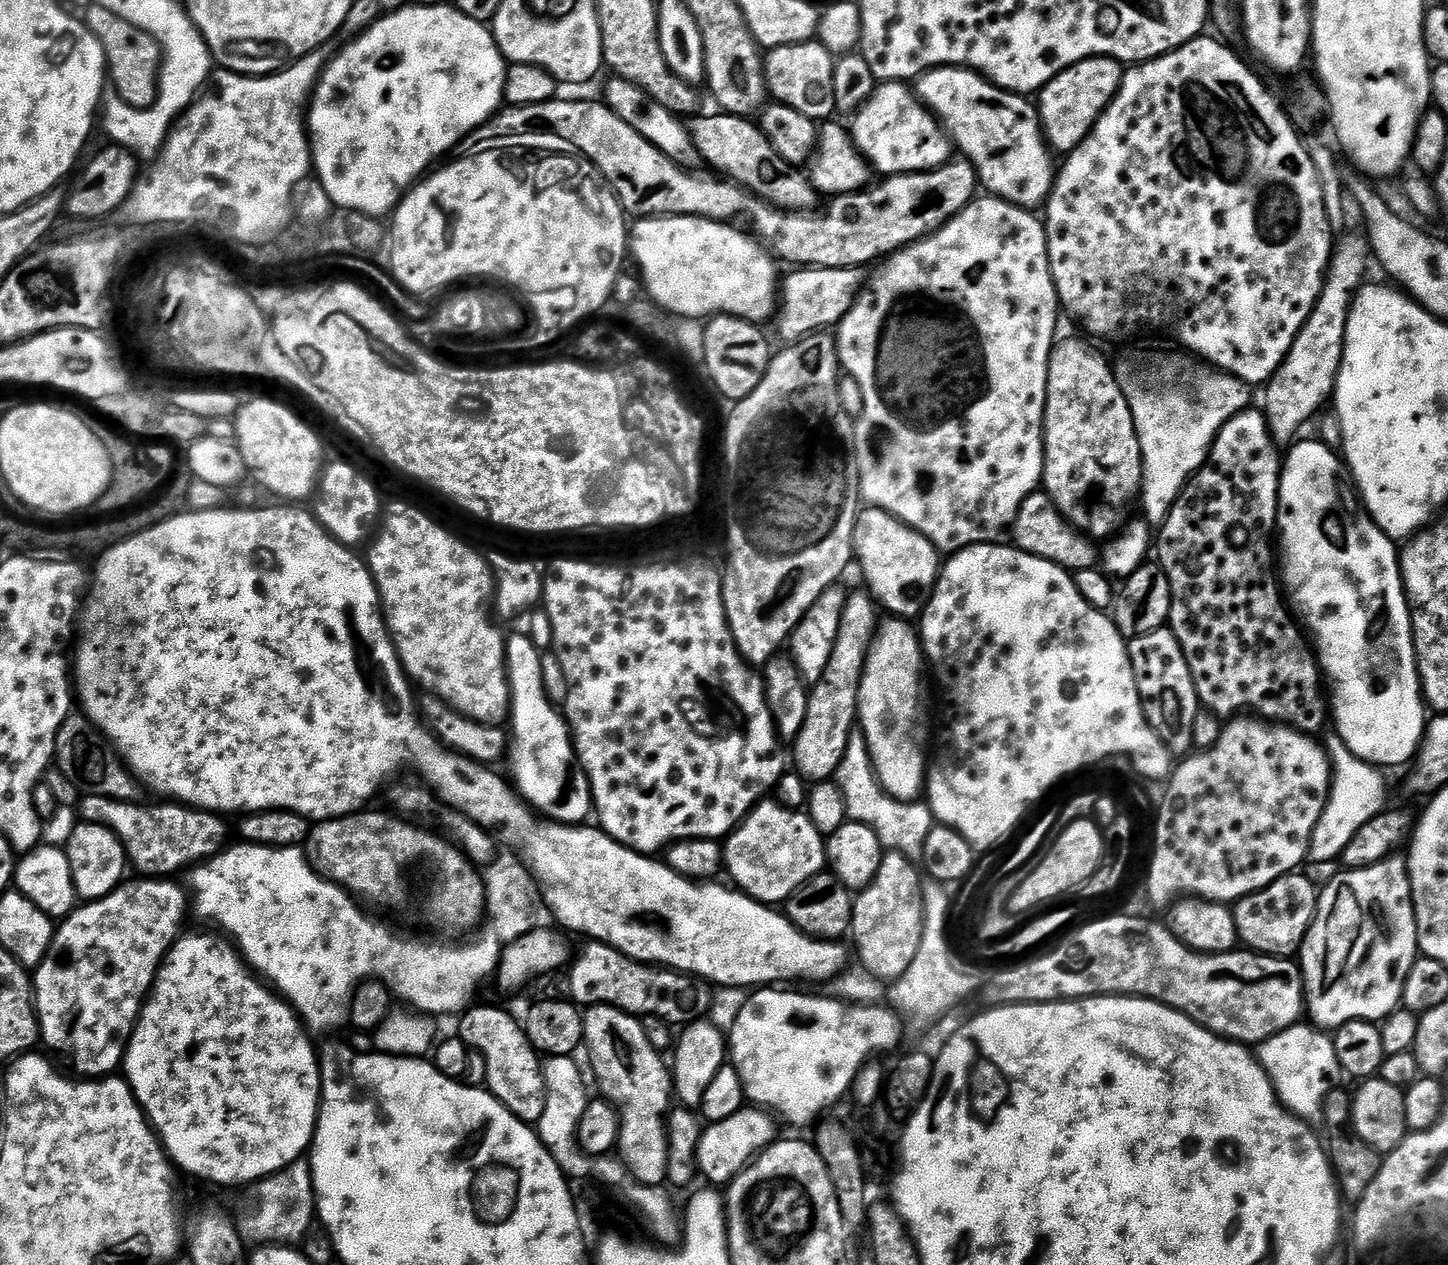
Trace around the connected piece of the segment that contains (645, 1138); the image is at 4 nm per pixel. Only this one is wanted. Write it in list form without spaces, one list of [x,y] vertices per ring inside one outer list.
[[[608,1004],[591,1005],[583,1013],[584,1043],[588,1056],[592,1059],[592,1072],[596,1075],[596,1084],[600,1087],[599,1095],[608,1101],[619,1113],[620,1133],[618,1156],[627,1168],[627,1175],[639,1185],[660,1186],[667,1181],[667,1134],[665,1119],[673,1103],[673,1086],[669,1065],[665,1058],[651,1046],[646,1038],[641,1021],[629,1012],[611,1008]]]

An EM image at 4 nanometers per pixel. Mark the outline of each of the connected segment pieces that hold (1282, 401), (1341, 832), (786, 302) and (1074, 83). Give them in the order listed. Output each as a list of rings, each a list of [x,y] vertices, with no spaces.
[[[1363,231],[1344,232],[1335,237],[1324,285],[1312,313],[1294,338],[1282,366],[1263,385],[1262,411],[1277,445],[1288,446],[1301,435],[1300,427],[1327,402],[1336,391],[1336,379],[1344,353],[1346,322],[1352,309],[1352,297],[1365,283],[1370,262],[1369,240]]]
[[[1338,734],[1331,735],[1325,735],[1322,743],[1332,762],[1332,784],[1328,787],[1328,801],[1322,810],[1322,818],[1318,818],[1318,826],[1314,826],[1308,847],[1308,860],[1316,864],[1328,864],[1339,858],[1350,843],[1350,838],[1354,838],[1354,834],[1358,834],[1358,830],[1362,830],[1370,818],[1385,811],[1384,799],[1388,796],[1384,789],[1385,773],[1377,765],[1367,764],[1355,756]]]
[[[804,266],[799,270],[792,270],[785,280],[783,277],[778,288],[778,311],[774,316],[776,332],[784,339],[783,343],[794,344],[805,336],[831,329],[838,324],[858,295],[856,275],[851,268]]]
[[[1091,56],[1088,60],[1059,72],[1048,85],[1040,89],[1038,93],[1040,127],[1043,129],[1046,144],[1053,153],[1072,152],[1086,139],[1088,131],[1094,127],[1098,117],[1116,97],[1124,74],[1125,69],[1121,61],[1111,60],[1109,56]]]

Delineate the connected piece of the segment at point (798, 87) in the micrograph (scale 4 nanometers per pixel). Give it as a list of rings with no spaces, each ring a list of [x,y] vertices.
[[[805,42],[802,44],[787,44],[771,49],[762,60],[763,87],[772,91],[773,101],[790,106],[804,116],[809,116],[814,122],[824,122],[829,119],[831,112],[837,111],[834,98],[834,66],[836,60],[826,45],[819,42]]]

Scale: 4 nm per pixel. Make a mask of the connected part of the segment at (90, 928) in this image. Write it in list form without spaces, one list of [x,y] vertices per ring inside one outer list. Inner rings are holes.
[[[135,878],[121,883],[109,896],[103,896],[101,900],[93,900],[77,907],[72,915],[63,921],[64,924],[55,929],[52,933],[52,945],[48,948],[44,960],[34,969],[34,1003],[36,1014],[40,1021],[40,1040],[49,1048],[57,1061],[65,1060],[80,1078],[108,1078],[112,1072],[121,1067],[124,1059],[124,1051],[128,1049],[128,1040],[132,1036],[132,1029],[136,1027],[136,1020],[140,1017],[140,1009],[144,1006],[144,1001],[152,990],[152,983],[156,980],[156,971],[160,968],[160,963],[164,960],[164,955],[169,948],[176,943],[181,935],[180,923],[184,920],[184,894],[170,880],[166,878]]]

